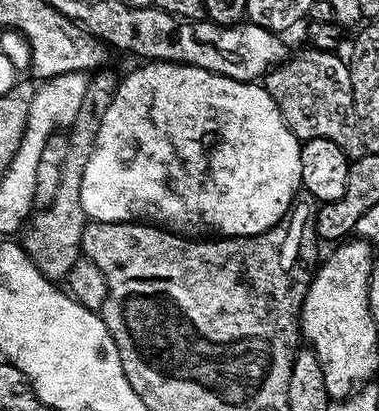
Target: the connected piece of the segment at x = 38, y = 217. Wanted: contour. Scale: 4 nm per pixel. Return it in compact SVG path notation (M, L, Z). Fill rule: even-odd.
M104 67L88 80L85 95L81 98L81 107L77 111L77 119L73 119L66 134L68 150L64 166L61 167L57 195L51 205L38 210L26 222L21 233L23 250L32 257L35 266L56 283L62 282L73 263L79 260L83 247L83 228L89 224L89 219L81 207L81 179L85 175L89 155L93 155L97 131L101 131L101 119L105 119L105 111L109 111L109 103L113 103L113 95L120 83L120 78L114 77L109 70L110 68Z

